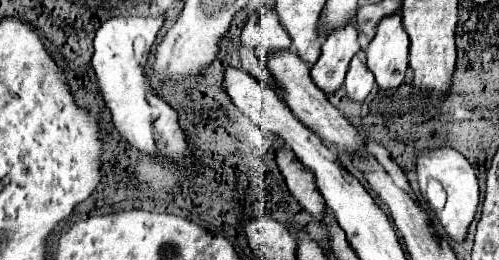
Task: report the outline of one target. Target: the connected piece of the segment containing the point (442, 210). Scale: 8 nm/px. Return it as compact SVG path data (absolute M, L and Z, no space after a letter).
M453 148L421 150L417 158L417 176L419 176L421 190L426 190L425 198L430 208L436 211L434 213L437 214L449 238L457 244L463 244L479 204L479 188L477 188L477 176L473 172L473 166L465 160L463 154L459 154Z

